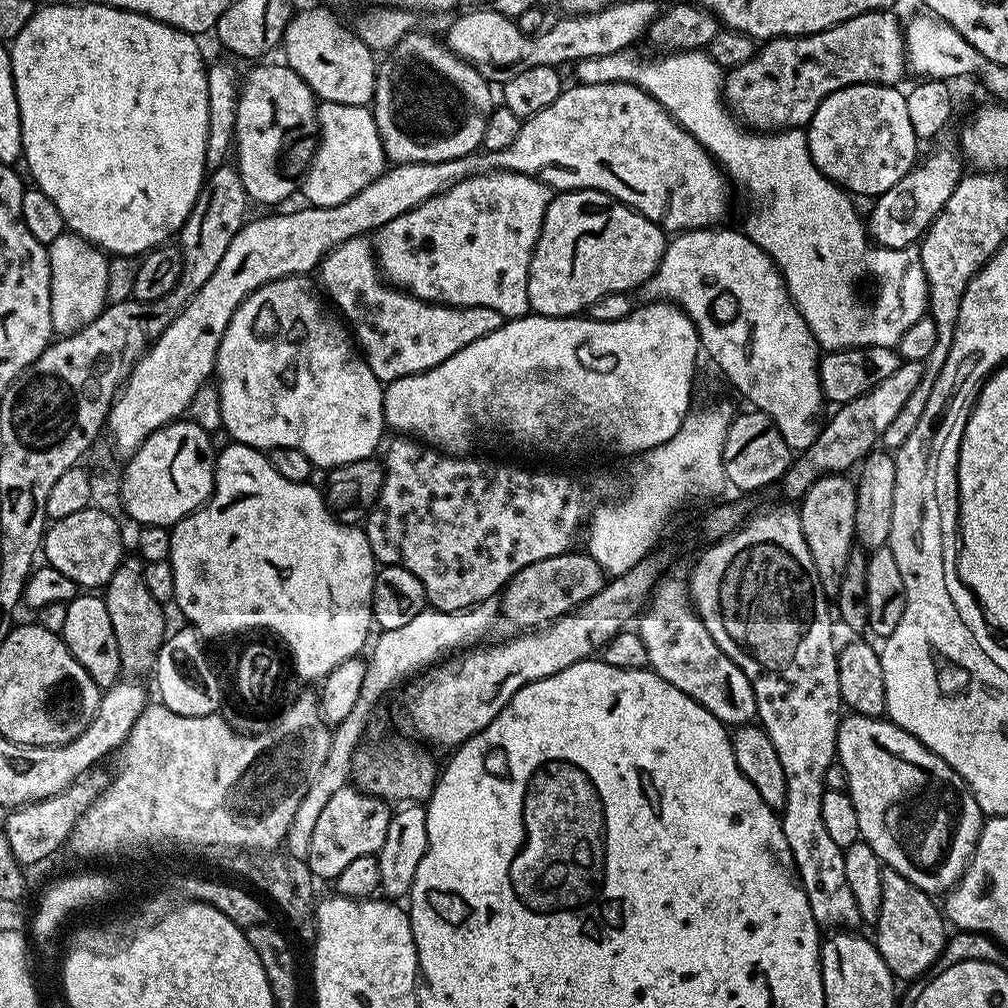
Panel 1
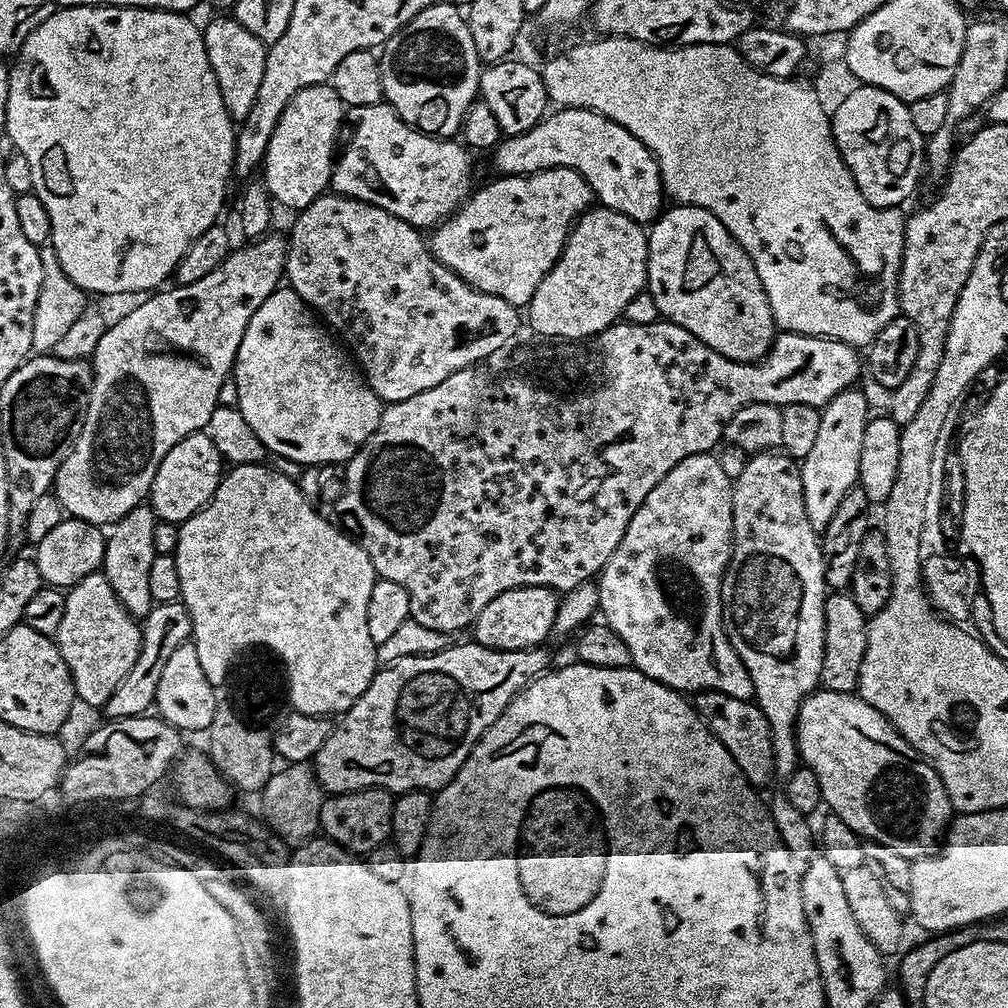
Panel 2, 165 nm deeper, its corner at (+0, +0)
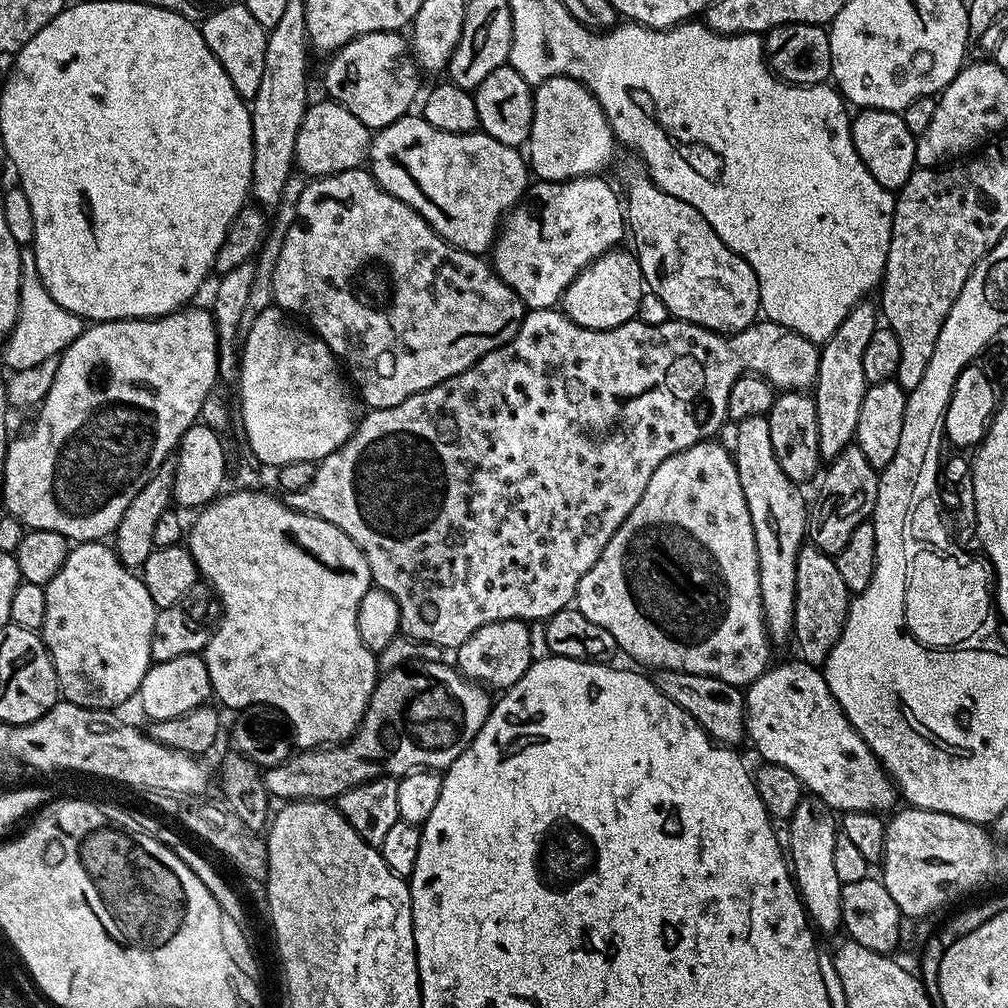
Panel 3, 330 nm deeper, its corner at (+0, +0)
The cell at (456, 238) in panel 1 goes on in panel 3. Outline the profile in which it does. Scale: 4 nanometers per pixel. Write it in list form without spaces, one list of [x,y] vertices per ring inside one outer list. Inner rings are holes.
[[[603,175],[575,176],[573,180],[542,180],[529,183],[523,200],[504,217],[496,242],[490,249],[490,263],[496,273],[518,294],[525,309],[555,308],[564,291],[583,268],[599,256],[613,251],[626,236],[626,208],[621,197],[604,181]]]

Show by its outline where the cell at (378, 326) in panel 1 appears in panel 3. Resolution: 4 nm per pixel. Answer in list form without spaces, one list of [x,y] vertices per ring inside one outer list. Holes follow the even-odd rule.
[[[363,167],[329,176],[317,176],[305,183],[302,198],[298,198],[296,221],[294,226],[290,226],[282,242],[282,254],[278,254],[278,262],[274,266],[272,299],[275,307],[282,308],[289,314],[295,314],[320,337],[322,342],[326,342],[326,346],[330,346],[336,359],[346,369],[359,399],[363,403],[365,400],[369,409],[398,406],[398,402],[406,402],[406,398],[441,384],[442,381],[449,380],[460,372],[465,372],[471,364],[477,364],[483,356],[512,340],[524,321],[526,311],[518,294],[514,294],[514,290],[510,290],[506,282],[502,282],[500,275],[483,255],[464,252],[452,244],[447,244],[417,212],[410,210],[406,202],[394,198],[394,194],[381,188],[371,171]]]

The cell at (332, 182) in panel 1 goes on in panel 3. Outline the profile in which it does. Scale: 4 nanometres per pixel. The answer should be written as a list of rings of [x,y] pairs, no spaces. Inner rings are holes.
[[[420,114],[403,116],[379,129],[372,137],[366,164],[381,188],[406,202],[447,244],[477,254],[487,253],[495,244],[504,217],[523,200],[530,183],[530,168],[520,148],[506,146],[482,130],[446,134],[446,130],[430,126]]]

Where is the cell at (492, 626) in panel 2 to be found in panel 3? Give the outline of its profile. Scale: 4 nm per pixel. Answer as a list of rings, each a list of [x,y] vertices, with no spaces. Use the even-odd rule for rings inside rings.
[[[503,620],[490,622],[482,626],[482,630],[474,630],[462,646],[455,649],[455,667],[472,683],[481,685],[489,690],[507,690],[515,686],[532,665],[530,654],[530,627],[522,620]]]

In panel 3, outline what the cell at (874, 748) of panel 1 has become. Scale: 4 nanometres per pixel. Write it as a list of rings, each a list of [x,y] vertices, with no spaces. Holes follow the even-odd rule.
[[[793,658],[789,664],[780,664],[777,668],[776,665],[769,667],[754,683],[747,685],[746,736],[749,741],[752,739],[753,746],[760,751],[761,761],[786,766],[786,770],[794,770],[805,789],[829,804],[837,813],[888,814],[897,807],[898,789],[891,776],[884,771],[884,765],[844,716],[839,702],[824,680],[823,671],[817,665],[806,664],[799,658]]]

